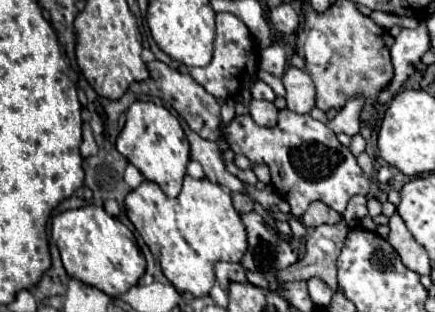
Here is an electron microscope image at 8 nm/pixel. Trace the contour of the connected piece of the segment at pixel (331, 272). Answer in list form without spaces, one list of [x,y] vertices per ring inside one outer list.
[[[340,221],[336,225],[320,225],[310,231],[306,239],[306,255],[290,265],[288,269],[278,271],[278,283],[288,281],[306,281],[310,277],[322,279],[333,291],[338,289],[336,281],[336,257],[348,235],[348,223]]]

